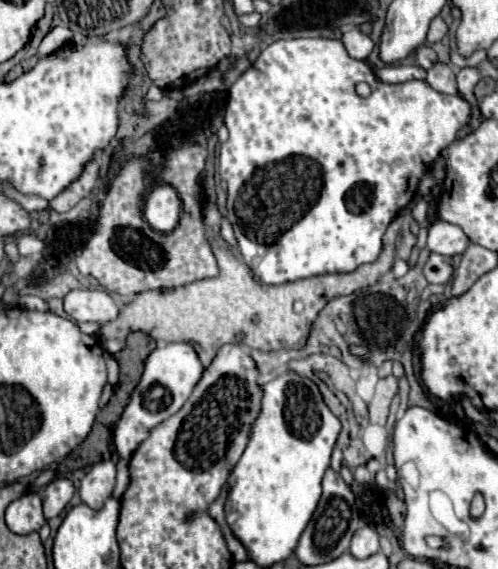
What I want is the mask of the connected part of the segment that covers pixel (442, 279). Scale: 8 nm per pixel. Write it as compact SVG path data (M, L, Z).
M432 253L428 257L428 263L424 265L424 275L428 279L428 283L448 283L454 277L454 265L452 259L446 255L438 255Z

